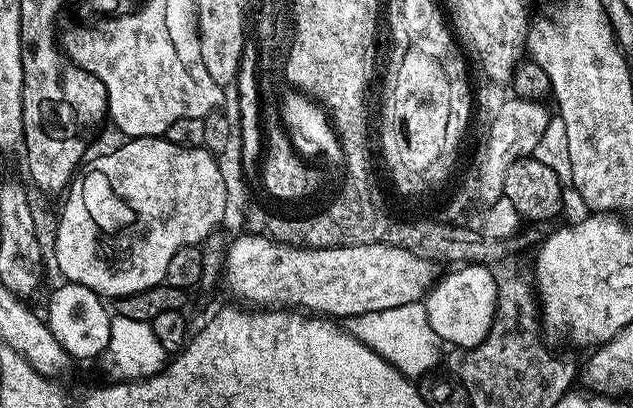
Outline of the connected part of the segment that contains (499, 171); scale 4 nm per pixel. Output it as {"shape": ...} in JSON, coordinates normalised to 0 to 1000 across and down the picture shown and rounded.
{"shape":[[[806,238],[799,252],[791,252],[785,262],[785,275],[779,282],[779,294],[773,301],[773,343],[766,350],[766,392],[760,400],[758,485],[768,500],[776,500],[790,485],[796,463],[796,434],[801,414],[814,395],[840,382],[848,360],[855,353],[858,326],[864,326],[864,306],[870,289],[859,250],[833,245],[828,238]]]}

